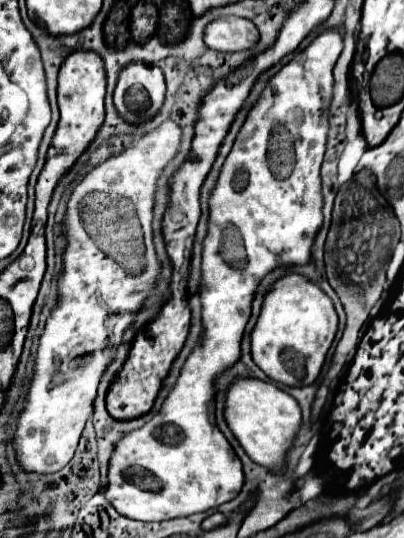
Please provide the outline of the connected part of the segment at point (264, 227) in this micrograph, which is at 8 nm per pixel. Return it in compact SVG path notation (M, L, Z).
M326 30L316 36L312 44L292 62L288 62L260 94L220 170L216 188L210 196L210 222L202 252L202 340L188 356L180 378L176 380L160 412L148 424L122 438L110 458L108 488L104 494L110 504L126 518L160 522L208 512L236 498L244 486L242 462L214 420L214 380L240 360L240 344L246 324L252 316L252 300L258 282L282 264L304 266L310 262L312 244L322 226L324 196L320 166L324 160L330 128L328 108L334 88L332 70L340 52L342 34L338 30Z

